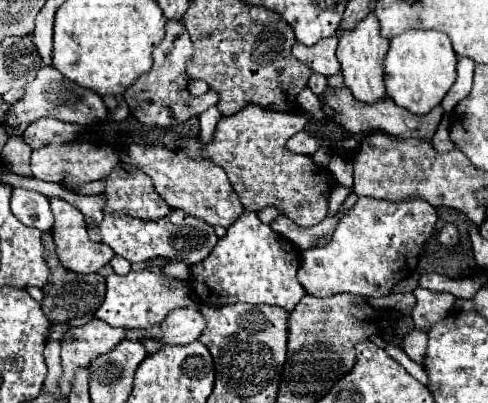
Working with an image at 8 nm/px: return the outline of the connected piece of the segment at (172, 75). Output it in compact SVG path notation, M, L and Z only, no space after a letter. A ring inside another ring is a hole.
M167 20L165 38L153 50L153 68L143 74L135 84L131 84L125 92L125 102L129 104L131 114L147 124L147 126L175 126L191 116L199 116L209 106L215 106L219 94L209 90L205 98L195 98L187 92L189 78L185 76L185 62L193 56L193 44L181 20Z

